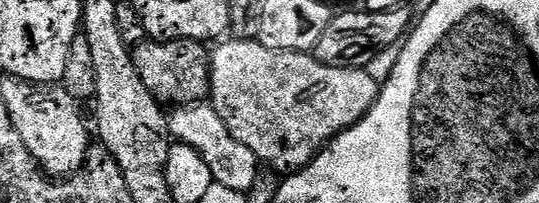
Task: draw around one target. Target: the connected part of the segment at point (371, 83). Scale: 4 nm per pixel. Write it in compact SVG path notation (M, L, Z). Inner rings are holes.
M227 38L216 43L209 52L209 103L211 107L217 110L221 122L225 122L229 134L233 134L233 138L237 138L237 142L241 142L241 146L249 146L249 150L253 150L253 154L259 159L260 165L267 167L268 164L273 171L283 172L282 174L294 174L301 171L314 160L316 154L328 142L340 136L345 129L352 128L375 104L376 98L379 97L380 87L381 84L369 76L366 68L325 66L321 61L315 59L314 55L305 52L274 52L269 46L259 43L258 39Z

